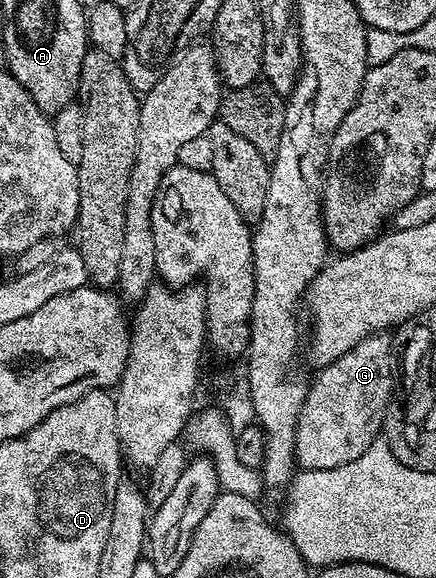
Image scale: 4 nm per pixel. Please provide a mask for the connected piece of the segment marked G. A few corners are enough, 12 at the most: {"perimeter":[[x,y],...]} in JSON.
{"perimeter":[[371,335],[308,387],[294,437],[306,471],[381,434],[392,343]]}

